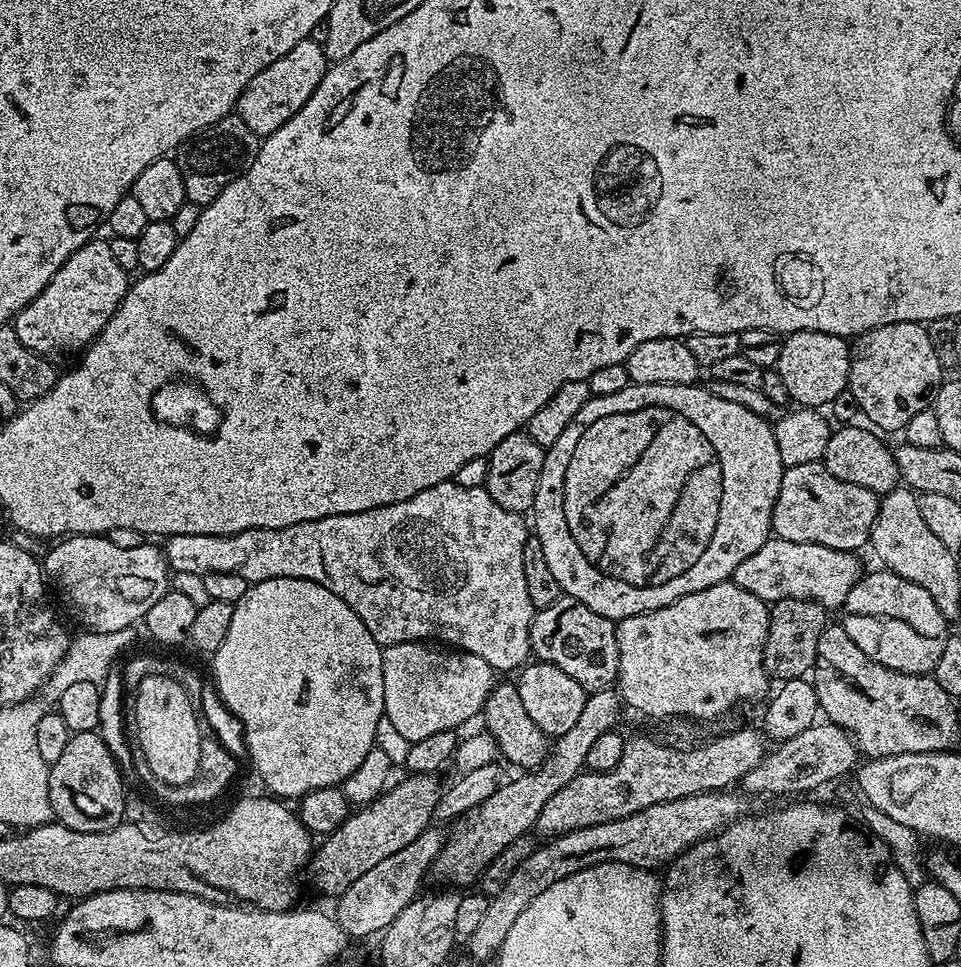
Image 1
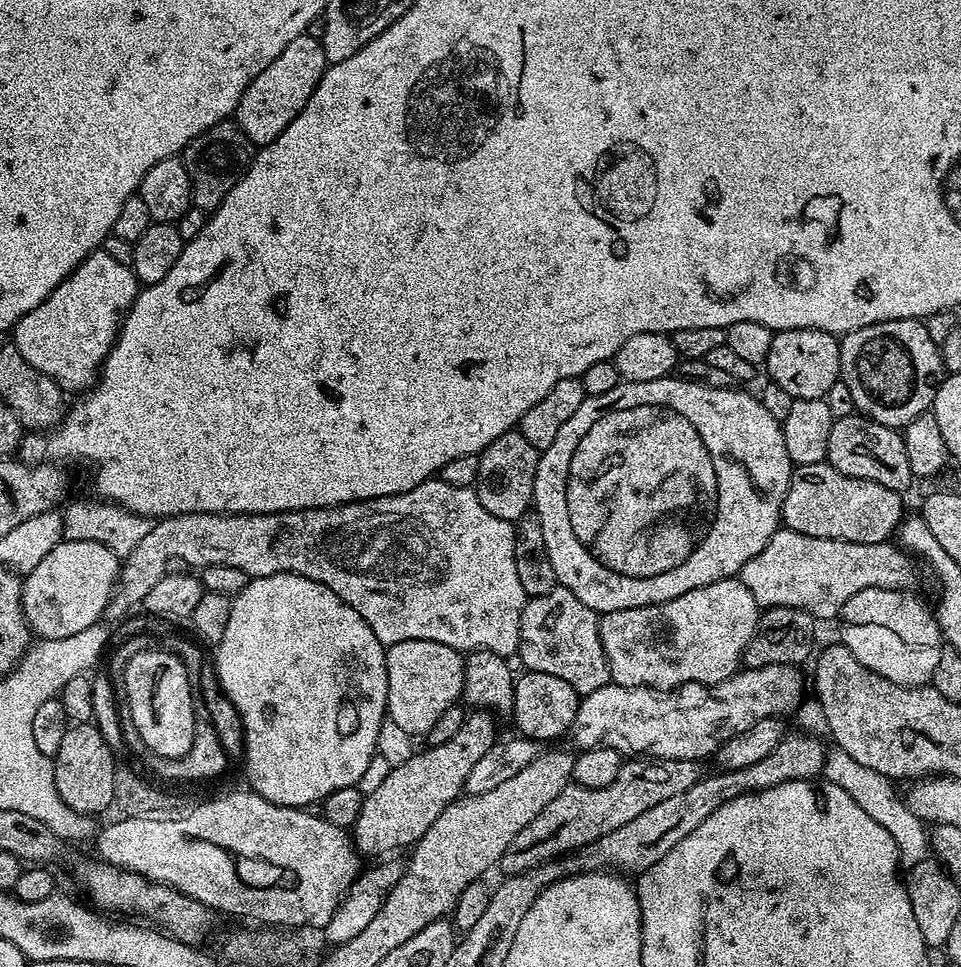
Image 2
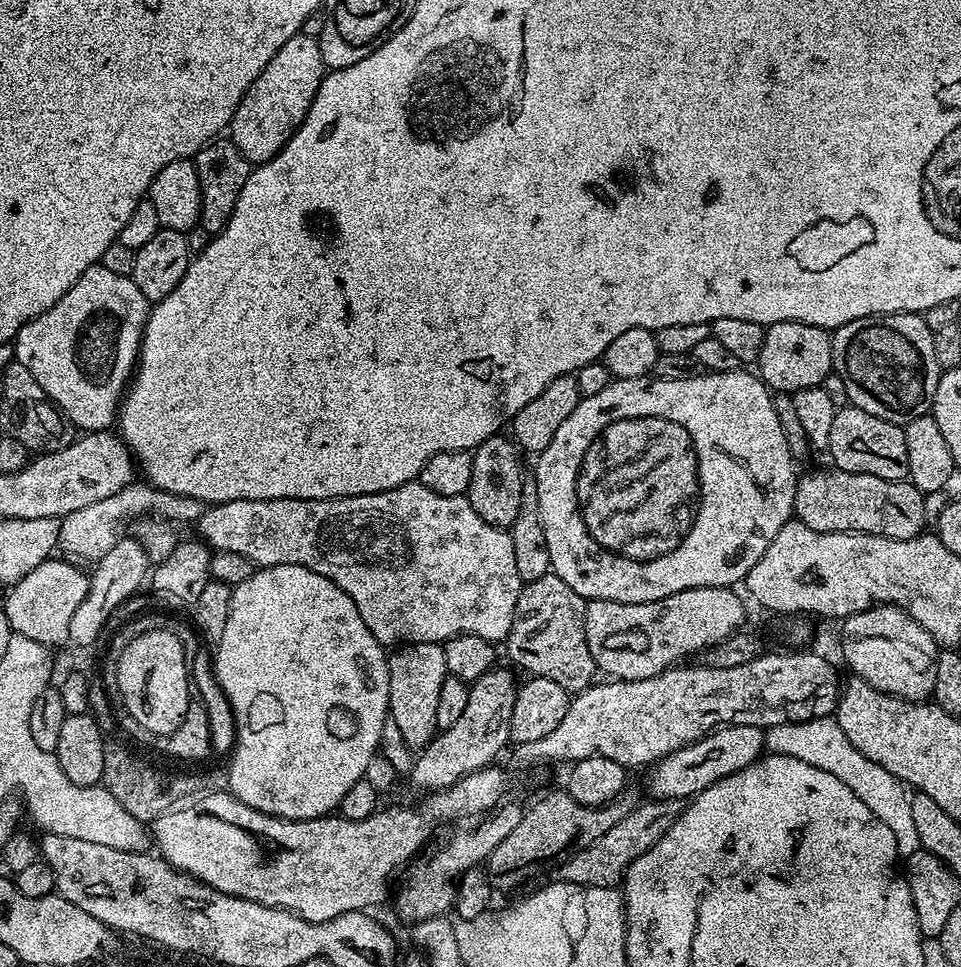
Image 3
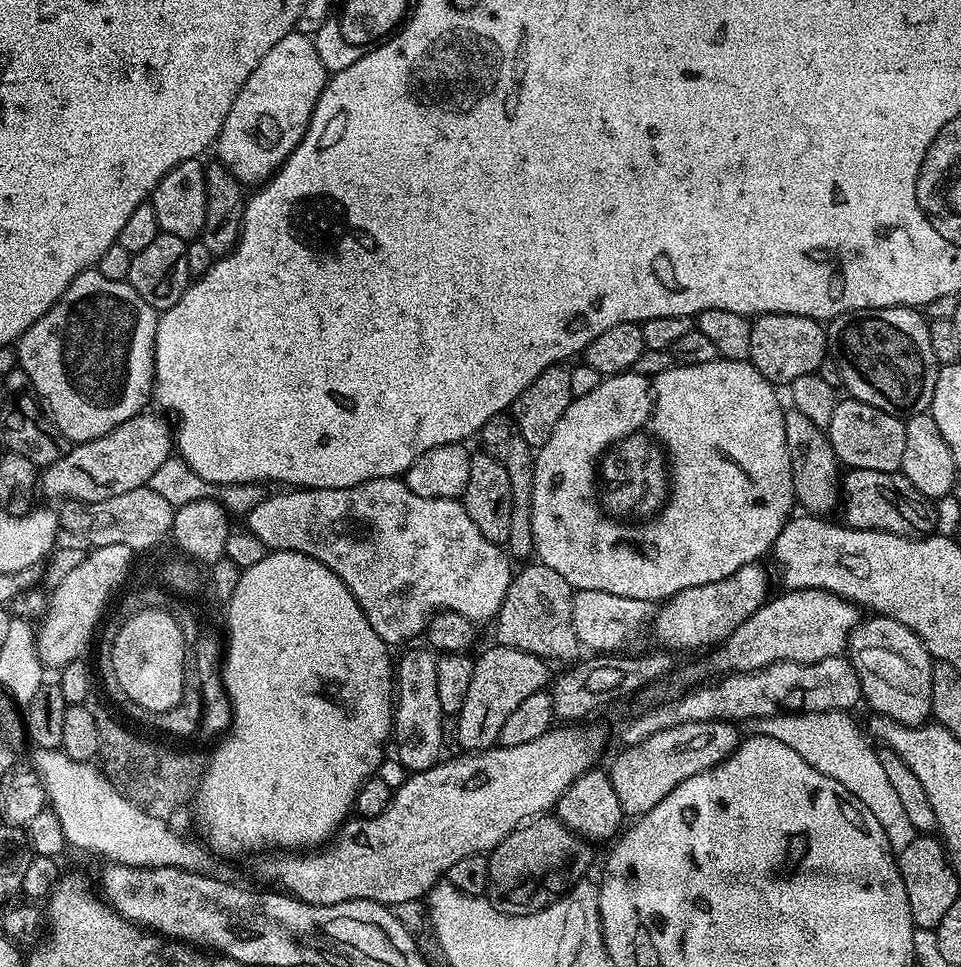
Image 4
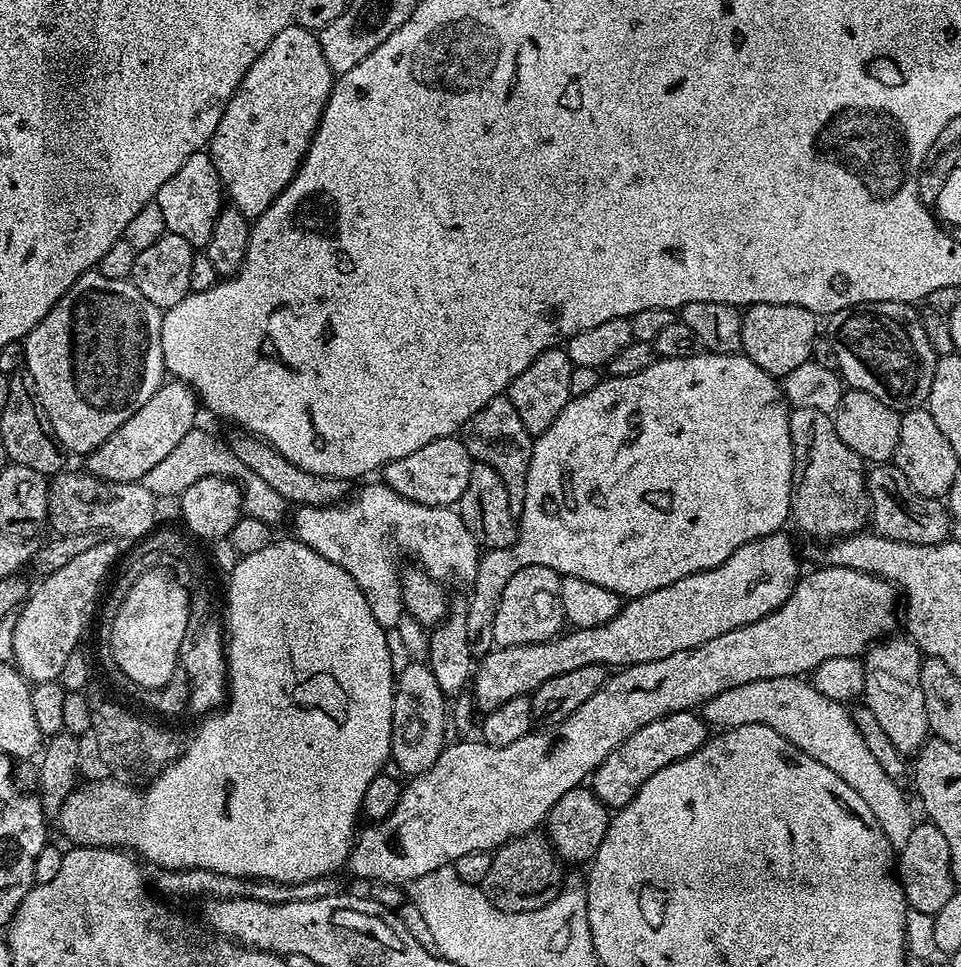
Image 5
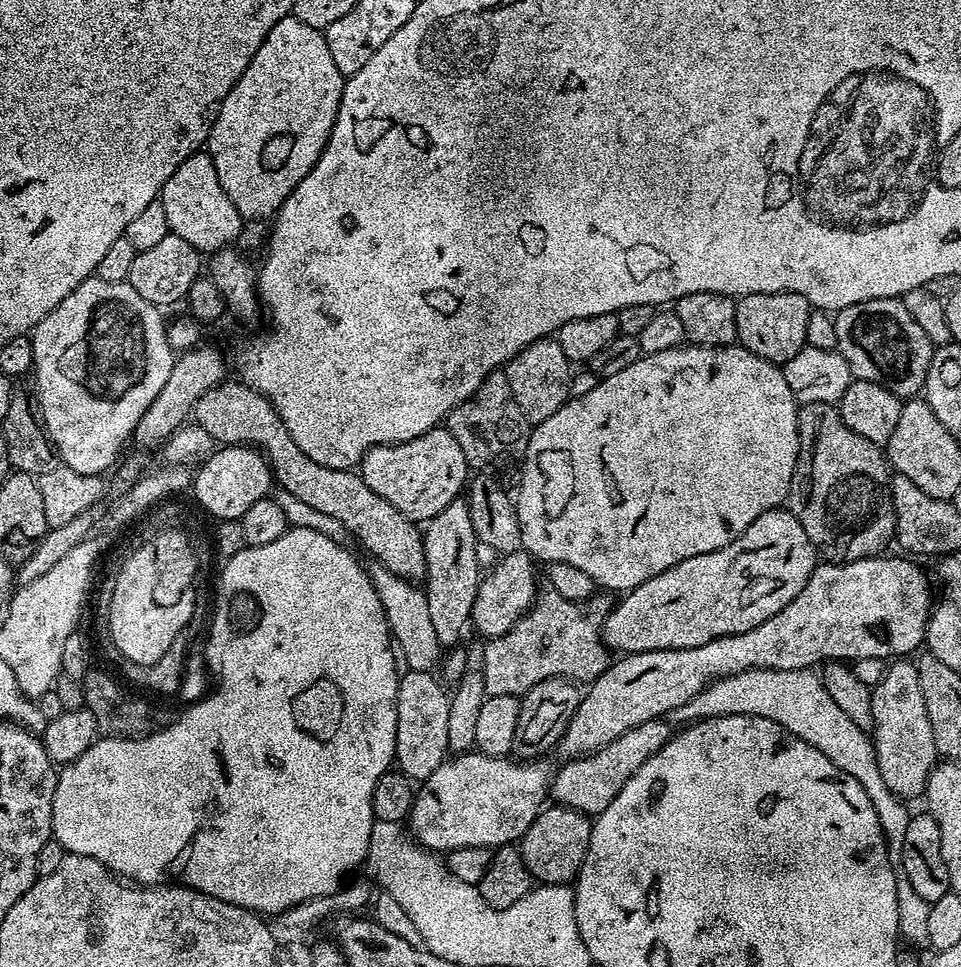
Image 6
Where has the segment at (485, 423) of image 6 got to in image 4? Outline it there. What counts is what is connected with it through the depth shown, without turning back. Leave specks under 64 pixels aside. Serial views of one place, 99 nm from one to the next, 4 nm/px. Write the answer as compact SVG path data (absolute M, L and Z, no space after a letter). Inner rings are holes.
M501 414L490 418L486 426L478 433L483 451L494 457L502 466L506 466L506 474L510 474L512 483L512 513L510 514L510 538L506 545L506 552L513 561L527 561L535 553L534 522L532 521L532 465L534 463L534 450L522 438L518 426L512 421L511 415Z

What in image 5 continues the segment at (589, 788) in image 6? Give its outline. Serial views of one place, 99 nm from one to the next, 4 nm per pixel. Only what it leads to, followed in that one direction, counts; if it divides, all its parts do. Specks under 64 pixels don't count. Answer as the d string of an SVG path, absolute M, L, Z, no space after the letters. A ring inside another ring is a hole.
M695 711L666 714L666 718L658 718L642 730L634 730L622 746L618 746L597 766L590 777L590 787L599 800L610 810L625 808L638 794L638 790L658 770L694 754L710 738L710 729Z

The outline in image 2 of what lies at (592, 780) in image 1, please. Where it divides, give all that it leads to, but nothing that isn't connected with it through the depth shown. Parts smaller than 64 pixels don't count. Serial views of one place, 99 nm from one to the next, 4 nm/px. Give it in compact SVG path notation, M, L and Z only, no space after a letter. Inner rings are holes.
M628 758L618 770L618 778L610 782L610 786L587 788L578 783L565 786L562 794L554 798L526 827L502 854L498 868L504 876L513 876L540 864L547 864L563 854L571 854L588 844L593 844L598 838L618 830L618 826L626 826L626 822L634 822L638 814L650 810L650 806L658 806L658 802L666 802L666 798L674 798L674 794L682 794L682 790L690 790L702 779L701 765L695 760L657 760L655 758Z

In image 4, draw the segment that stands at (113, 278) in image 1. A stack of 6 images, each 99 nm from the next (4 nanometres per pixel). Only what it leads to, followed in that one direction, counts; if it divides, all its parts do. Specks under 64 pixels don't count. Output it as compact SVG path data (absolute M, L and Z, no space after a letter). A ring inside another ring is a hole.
M89 270L78 274L78 278L74 278L74 282L70 282L70 286L54 302L54 306L50 306L50 310L46 310L46 314L42 314L42 318L38 318L38 322L34 322L34 326L27 328L20 336L15 345L18 367L30 378L33 390L36 391L41 401L46 402L48 415L51 416L53 422L58 426L58 430L69 442L81 444L82 442L90 442L94 438L102 438L110 430L114 430L114 426L122 426L122 422L126 422L145 411L147 404L144 403L150 400L154 392L157 319L157 309L149 306L125 281L102 278L100 272Z

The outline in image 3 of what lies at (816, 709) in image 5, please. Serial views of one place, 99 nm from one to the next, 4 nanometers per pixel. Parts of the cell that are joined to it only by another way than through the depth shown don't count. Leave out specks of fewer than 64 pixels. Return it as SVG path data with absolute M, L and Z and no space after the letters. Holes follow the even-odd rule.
M832 716L814 718L806 722L793 720L781 722L778 726L764 729L764 747L773 756L798 758L798 762L806 762L817 770L826 770L826 774L834 774L838 782L843 782L857 798L862 798L870 809L870 814L878 818L878 822L886 822L896 835L896 855L907 858L910 854L921 851L918 842L918 826L914 822L914 814L910 811L912 801L909 789L890 770L882 770L878 762L870 762L862 750L854 750L850 738L842 734L842 726Z

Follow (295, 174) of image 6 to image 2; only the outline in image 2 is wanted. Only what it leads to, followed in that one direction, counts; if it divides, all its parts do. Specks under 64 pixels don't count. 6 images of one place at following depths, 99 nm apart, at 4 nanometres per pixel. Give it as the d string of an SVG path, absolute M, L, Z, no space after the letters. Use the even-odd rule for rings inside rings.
M307 34L294 38L294 42L290 42L290 46L286 46L286 50L282 50L282 54L278 54L278 58L274 58L274 62L270 62L270 66L266 66L254 82L250 82L250 86L246 86L234 113L235 123L239 124L253 145L263 146L274 142L274 138L278 138L278 134L294 122L306 102L310 102L310 94L314 94L327 67L329 62L321 41Z

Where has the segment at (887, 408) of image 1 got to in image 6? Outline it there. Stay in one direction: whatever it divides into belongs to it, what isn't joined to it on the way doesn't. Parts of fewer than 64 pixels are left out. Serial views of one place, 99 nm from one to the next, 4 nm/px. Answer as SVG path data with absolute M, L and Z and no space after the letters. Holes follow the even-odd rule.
M896 298L858 302L854 306L846 306L842 311L835 313L834 319L838 330L836 348L842 354L842 358L846 358L855 379L878 382L886 386L886 390L890 390L901 398L916 398L923 393L934 346L930 338L926 338L926 333L919 328L918 322L910 318L904 303Z

